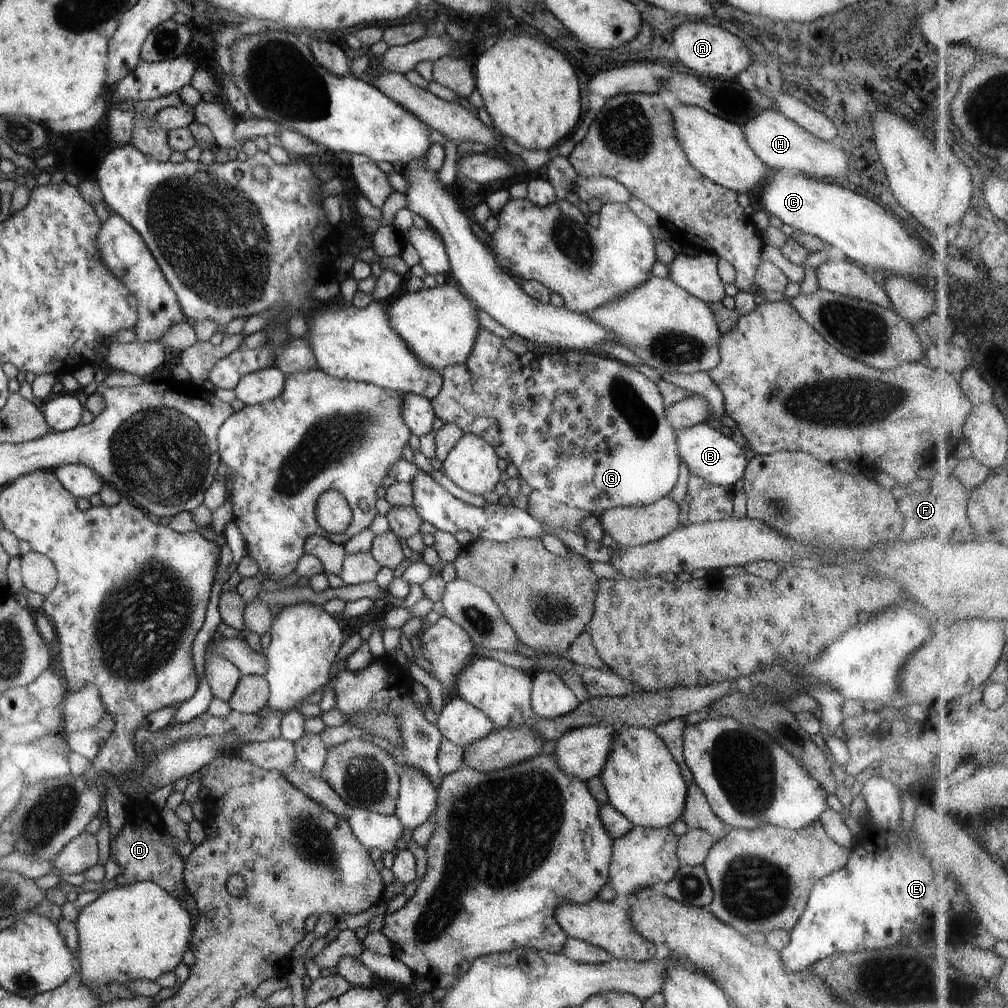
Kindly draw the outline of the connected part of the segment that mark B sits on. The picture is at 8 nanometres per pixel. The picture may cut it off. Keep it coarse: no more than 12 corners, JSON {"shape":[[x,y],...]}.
{"shape":[[703,422],[674,430],[679,460],[705,482],[733,486],[741,441]]}

